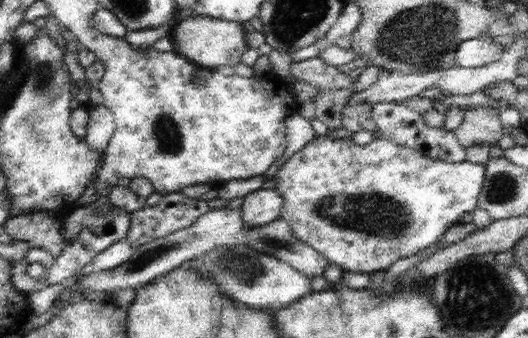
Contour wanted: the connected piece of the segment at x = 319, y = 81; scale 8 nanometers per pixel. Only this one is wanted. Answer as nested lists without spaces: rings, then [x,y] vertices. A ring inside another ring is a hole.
[[[319,56],[291,64],[290,75],[320,90],[349,88],[354,82],[348,73],[341,73],[337,67],[325,64]]]

